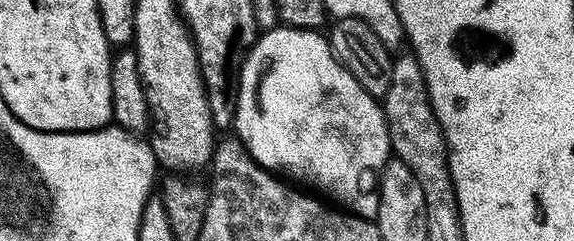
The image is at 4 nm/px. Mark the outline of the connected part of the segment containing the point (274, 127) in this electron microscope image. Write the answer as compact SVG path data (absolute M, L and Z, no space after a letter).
M277 25L259 34L238 72L233 130L261 167L283 176L291 175L299 179L294 180L299 184L315 187L310 188L315 192L323 191L318 193L362 219L376 219L378 182L386 163L392 158L386 114L382 112L379 100L369 95L364 85L360 85L360 81L356 81L356 77L352 77L349 69L336 58L325 34L285 25Z

